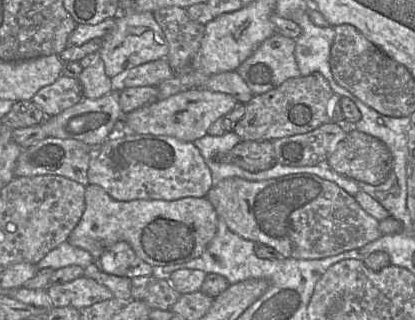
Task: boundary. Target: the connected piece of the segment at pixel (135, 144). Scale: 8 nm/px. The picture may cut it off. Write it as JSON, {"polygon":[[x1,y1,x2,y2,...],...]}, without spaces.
{"polygon":[[113,135,101,146,93,148,94,155,87,171,88,182,102,187,118,201,202,198,207,196,213,186,211,171,193,142,184,142,165,135]]}

